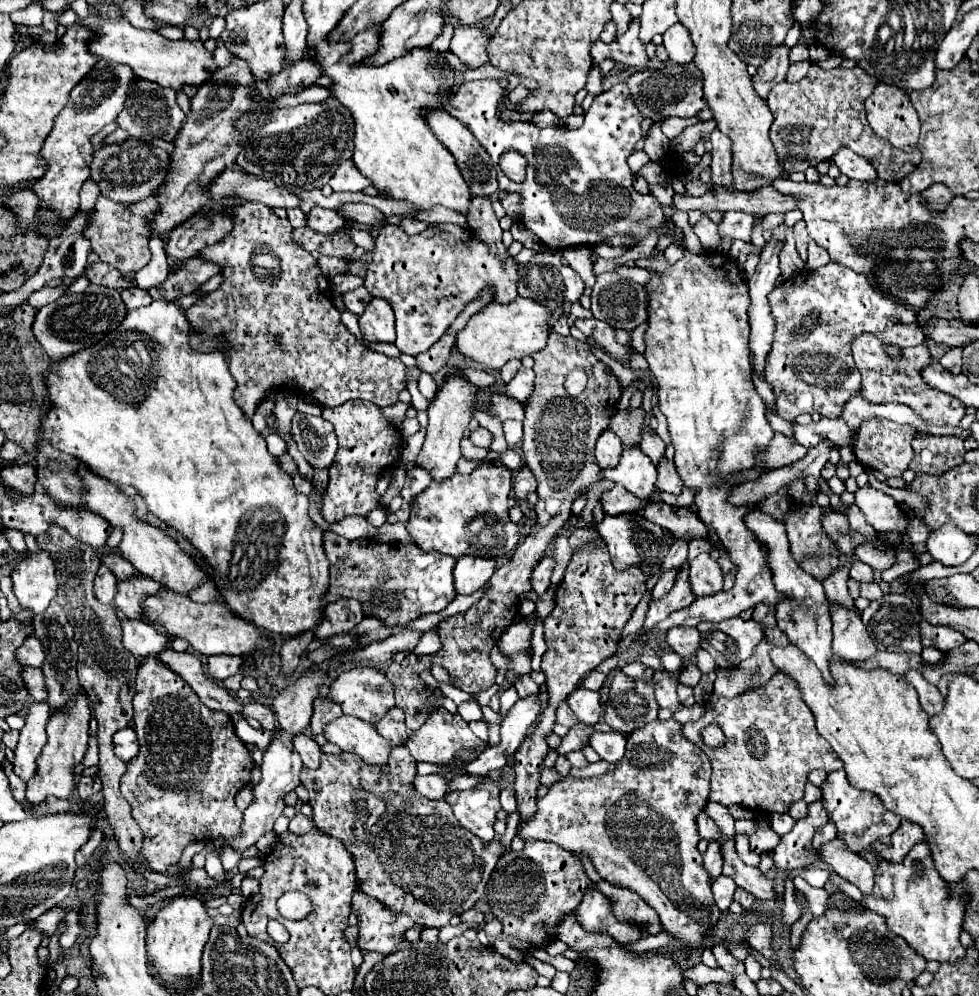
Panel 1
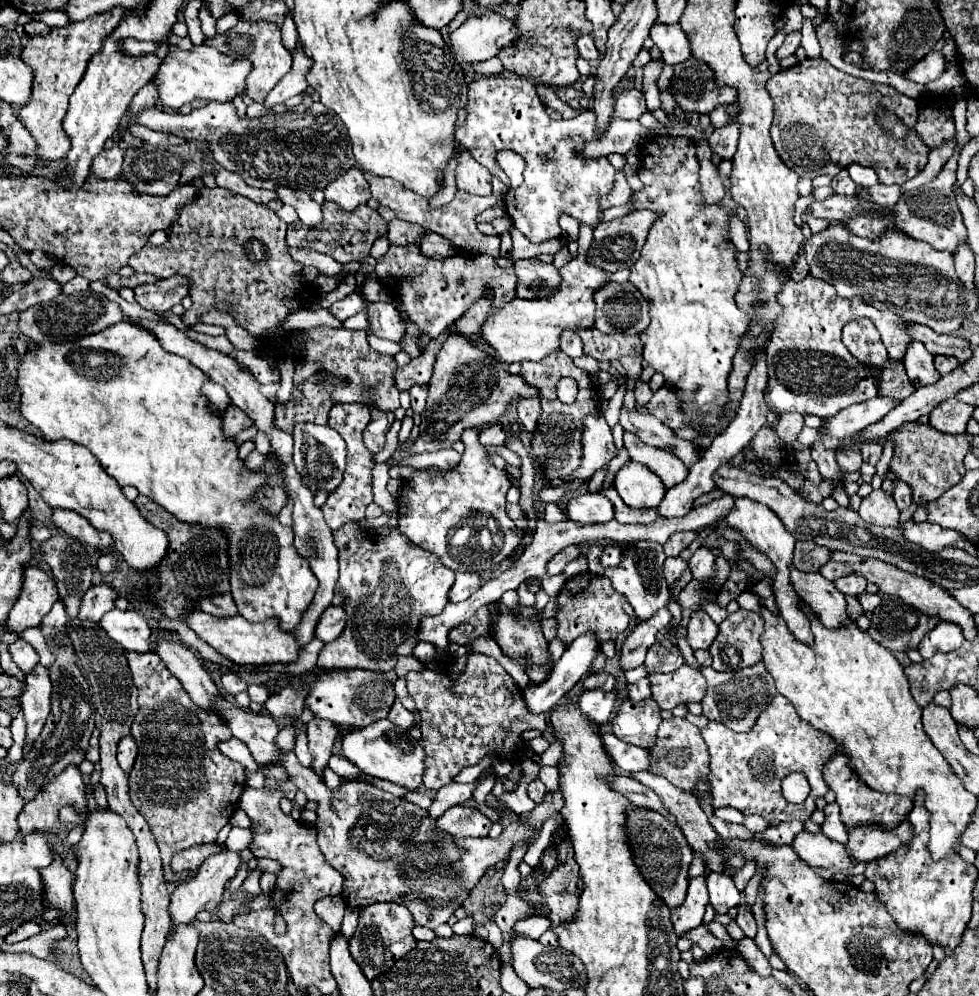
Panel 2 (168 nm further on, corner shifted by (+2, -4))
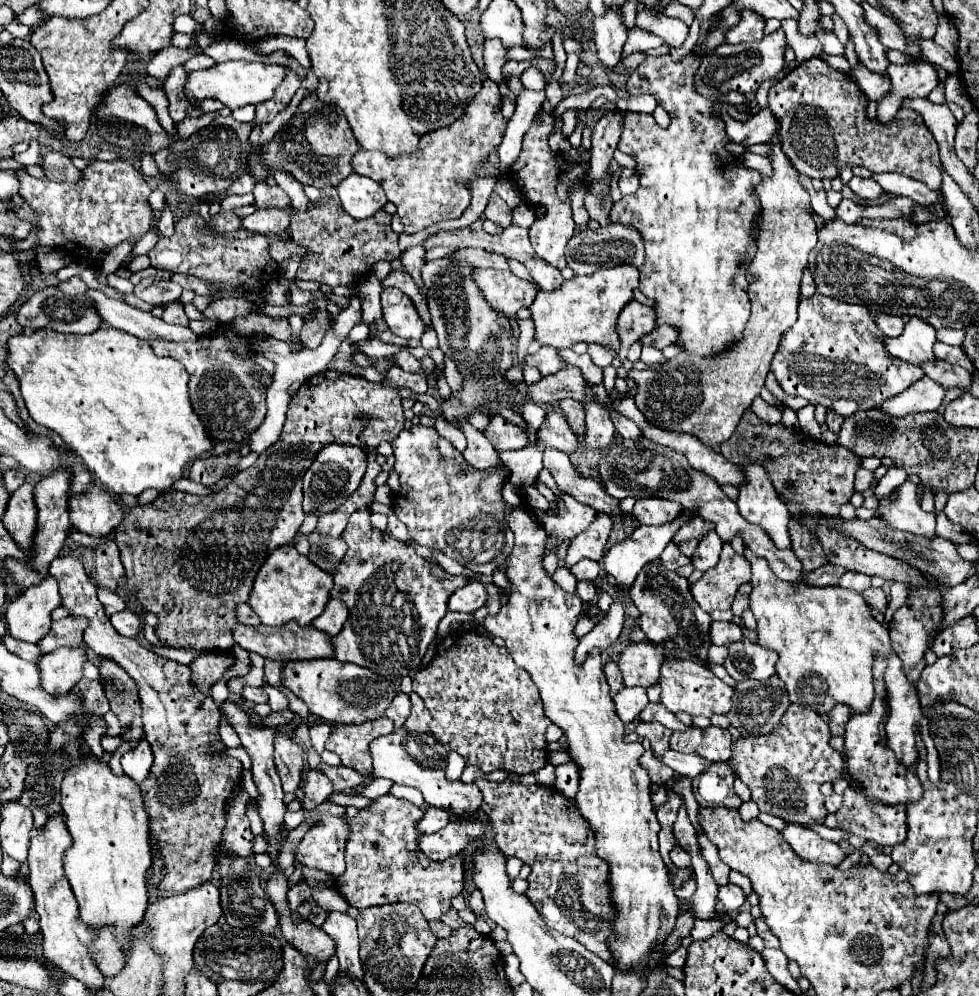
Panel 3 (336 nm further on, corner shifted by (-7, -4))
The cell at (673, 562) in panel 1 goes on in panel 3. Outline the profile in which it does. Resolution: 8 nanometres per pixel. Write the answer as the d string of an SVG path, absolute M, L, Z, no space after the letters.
M694 518L690 524L686 524L684 528L680 528L680 532L676 532L674 536L674 544L692 540L692 538L702 538L706 536L710 530L714 530L714 524L706 522L704 518Z

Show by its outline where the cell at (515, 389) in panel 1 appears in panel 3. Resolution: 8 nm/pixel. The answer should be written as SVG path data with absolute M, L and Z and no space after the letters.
M554 410L546 412L546 418L538 430L538 440L540 440L540 444L558 448L566 454L572 454L580 446L578 438L568 428L568 422L564 420L564 416L554 412Z

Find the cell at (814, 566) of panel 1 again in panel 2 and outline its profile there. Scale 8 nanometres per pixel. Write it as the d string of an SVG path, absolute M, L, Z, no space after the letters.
M797 542L795 544L795 556L793 566L803 572L819 572L819 568L829 560L829 550L823 546L817 546L813 542Z

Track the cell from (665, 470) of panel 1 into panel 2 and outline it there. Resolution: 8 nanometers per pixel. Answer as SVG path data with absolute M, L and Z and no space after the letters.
M625 432L623 442L629 452L629 458L637 460L639 464L643 464L651 472L655 472L663 480L665 488L671 488L685 480L689 470L683 468L683 464L679 464L679 460L675 460L675 456L671 456L659 448L651 448L651 446L643 444L637 436L631 436L629 432Z

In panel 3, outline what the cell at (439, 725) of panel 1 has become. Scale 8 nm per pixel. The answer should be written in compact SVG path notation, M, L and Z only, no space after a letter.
M478 632L448 634L430 666L414 676L414 692L432 714L432 736L446 750L458 752L466 764L478 766L484 774L492 770L530 774L546 766L544 732L552 720L542 710L536 684L514 664L506 648L498 648Z

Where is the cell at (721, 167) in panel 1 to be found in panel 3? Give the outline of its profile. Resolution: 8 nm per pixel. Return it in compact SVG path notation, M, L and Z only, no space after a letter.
M758 110L750 120L746 122L738 122L730 116L724 116L726 122L726 134L730 140L742 140L742 144L752 146L758 144L760 140L770 140L774 136L774 132L778 130L778 122L772 116L772 112L766 110Z

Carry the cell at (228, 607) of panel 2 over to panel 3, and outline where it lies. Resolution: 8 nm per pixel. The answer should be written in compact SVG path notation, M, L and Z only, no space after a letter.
M238 604L236 606L236 618L240 624L250 624L250 626L258 626L260 620L258 616L252 612L252 608L248 604Z

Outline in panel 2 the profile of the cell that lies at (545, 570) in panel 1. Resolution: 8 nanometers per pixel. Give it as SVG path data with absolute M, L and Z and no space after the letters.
M581 544L569 546L569 548L557 552L557 554L549 560L549 564L547 564L547 572L549 572L549 574L563 574L565 566L567 566L571 560L579 558L579 556L581 556Z

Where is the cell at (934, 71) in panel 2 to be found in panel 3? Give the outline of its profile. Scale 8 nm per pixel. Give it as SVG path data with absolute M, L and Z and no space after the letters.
M924 60L902 66L890 64L888 78L892 82L892 92L882 102L878 102L878 120L884 124L896 116L904 98L926 98L940 84L936 66Z

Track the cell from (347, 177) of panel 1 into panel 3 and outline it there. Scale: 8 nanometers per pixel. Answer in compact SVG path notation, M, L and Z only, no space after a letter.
M350 174L340 182L338 196L342 200L342 208L356 220L370 218L388 202L380 184L356 174Z

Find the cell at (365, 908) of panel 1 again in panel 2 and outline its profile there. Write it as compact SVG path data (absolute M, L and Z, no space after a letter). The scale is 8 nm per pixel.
M371 904L359 910L359 926L349 940L349 950L367 980L375 980L379 974L387 972L387 968L417 946L417 940L411 934L413 926L413 916L403 904Z

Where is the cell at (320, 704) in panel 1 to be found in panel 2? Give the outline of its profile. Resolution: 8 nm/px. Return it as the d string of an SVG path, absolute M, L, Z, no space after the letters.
M313 718L307 724L307 734L309 734L309 752L313 756L311 770L323 778L323 770L331 758L331 748L335 742L335 724L327 720Z

